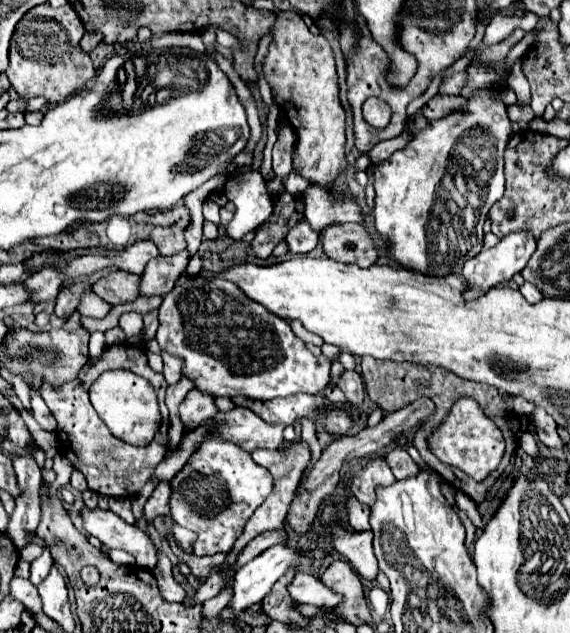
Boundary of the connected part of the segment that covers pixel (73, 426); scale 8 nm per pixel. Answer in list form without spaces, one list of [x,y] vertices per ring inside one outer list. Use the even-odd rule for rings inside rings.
[[[116,345],[116,347],[108,347],[100,361],[90,367],[90,365],[84,365],[80,375],[62,385],[60,389],[54,389],[50,387],[48,383],[42,383],[40,387],[40,393],[42,393],[42,399],[46,401],[48,409],[52,411],[52,415],[56,417],[58,421],[58,447],[62,451],[62,455],[66,455],[70,459],[70,463],[82,471],[86,475],[86,481],[88,481],[88,487],[100,495],[108,495],[108,497],[132,497],[136,495],[144,483],[150,479],[154,467],[162,461],[164,453],[166,453],[166,441],[168,441],[168,435],[166,435],[166,429],[168,429],[168,409],[164,405],[164,379],[160,373],[154,373],[150,367],[148,367],[148,361],[146,361],[146,351],[144,349],[138,349],[134,345]],[[108,369],[128,369],[128,371],[134,371],[136,375],[144,375],[158,391],[158,403],[160,403],[160,411],[162,411],[162,427],[160,431],[156,433],[156,439],[152,439],[152,443],[148,447],[132,447],[130,443],[124,443],[122,439],[116,439],[108,427],[104,425],[104,421],[96,415],[90,399],[88,397],[88,389],[92,387],[92,383],[98,379],[98,375],[102,375],[104,371]]]

